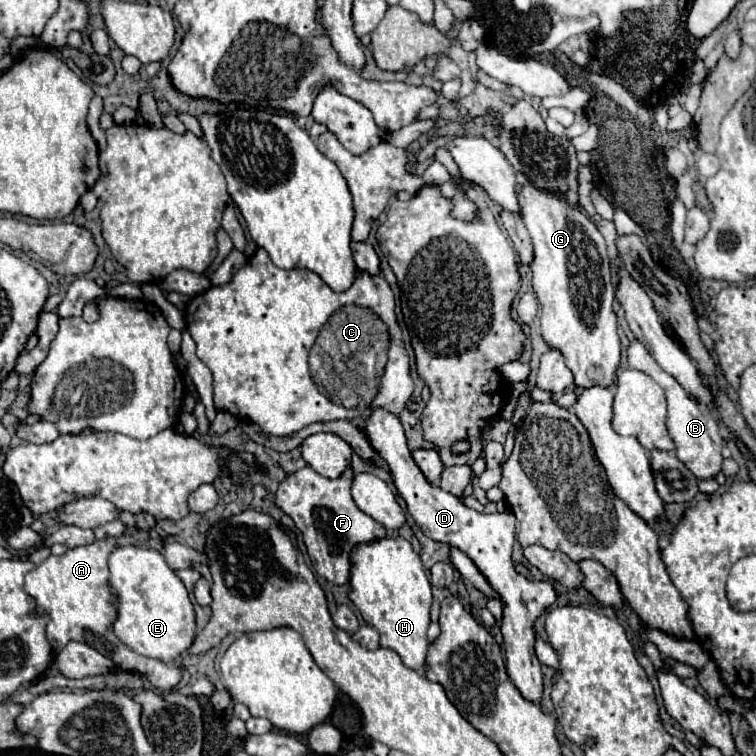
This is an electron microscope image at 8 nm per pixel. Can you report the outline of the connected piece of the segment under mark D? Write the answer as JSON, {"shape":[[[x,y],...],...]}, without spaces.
{"shape":[[[374,410],[372,416],[364,422],[364,432],[370,444],[374,446],[374,450],[378,450],[380,458],[390,466],[390,474],[394,478],[398,494],[404,498],[408,512],[412,514],[416,524],[422,528],[422,532],[432,540],[450,544],[454,548],[460,548],[464,554],[468,554],[472,562],[478,566],[478,570],[484,574],[492,590],[498,594],[502,602],[500,628],[502,628],[502,636],[506,644],[504,650],[506,650],[508,676],[526,700],[532,700],[534,704],[538,704],[542,698],[542,664],[534,654],[534,640],[536,640],[534,622],[546,610],[546,606],[556,602],[558,592],[546,580],[542,582],[528,580],[526,576],[516,572],[512,560],[516,524],[514,514],[476,512],[468,508],[458,496],[444,492],[436,484],[430,484],[424,478],[422,470],[412,460],[412,454],[406,446],[402,424],[394,414],[386,410]]]}

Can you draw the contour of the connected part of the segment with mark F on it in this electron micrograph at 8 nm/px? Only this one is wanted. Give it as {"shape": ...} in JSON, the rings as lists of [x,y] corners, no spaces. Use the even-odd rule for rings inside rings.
{"shape":[[[352,466],[344,470],[344,474],[336,480],[324,478],[312,468],[302,468],[280,482],[276,492],[276,506],[294,520],[296,528],[304,536],[304,544],[308,548],[308,556],[312,560],[314,570],[324,576],[332,584],[346,584],[350,578],[350,550],[360,542],[372,542],[382,538],[386,530],[368,514],[364,514],[350,496],[354,472]]]}

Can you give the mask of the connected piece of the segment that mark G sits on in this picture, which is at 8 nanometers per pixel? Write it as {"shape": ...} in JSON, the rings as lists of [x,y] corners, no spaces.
{"shape":[[[516,172],[516,194],[520,198],[520,210],[524,224],[532,236],[534,244],[534,260],[532,268],[532,286],[534,294],[538,296],[542,316],[540,328],[544,340],[560,350],[566,358],[568,368],[574,372],[576,386],[612,386],[614,374],[620,362],[620,338],[616,334],[616,314],[612,312],[614,302],[614,286],[612,286],[612,272],[606,254],[606,242],[594,222],[578,210],[576,204],[560,198],[556,192],[536,188],[526,174]]]}

